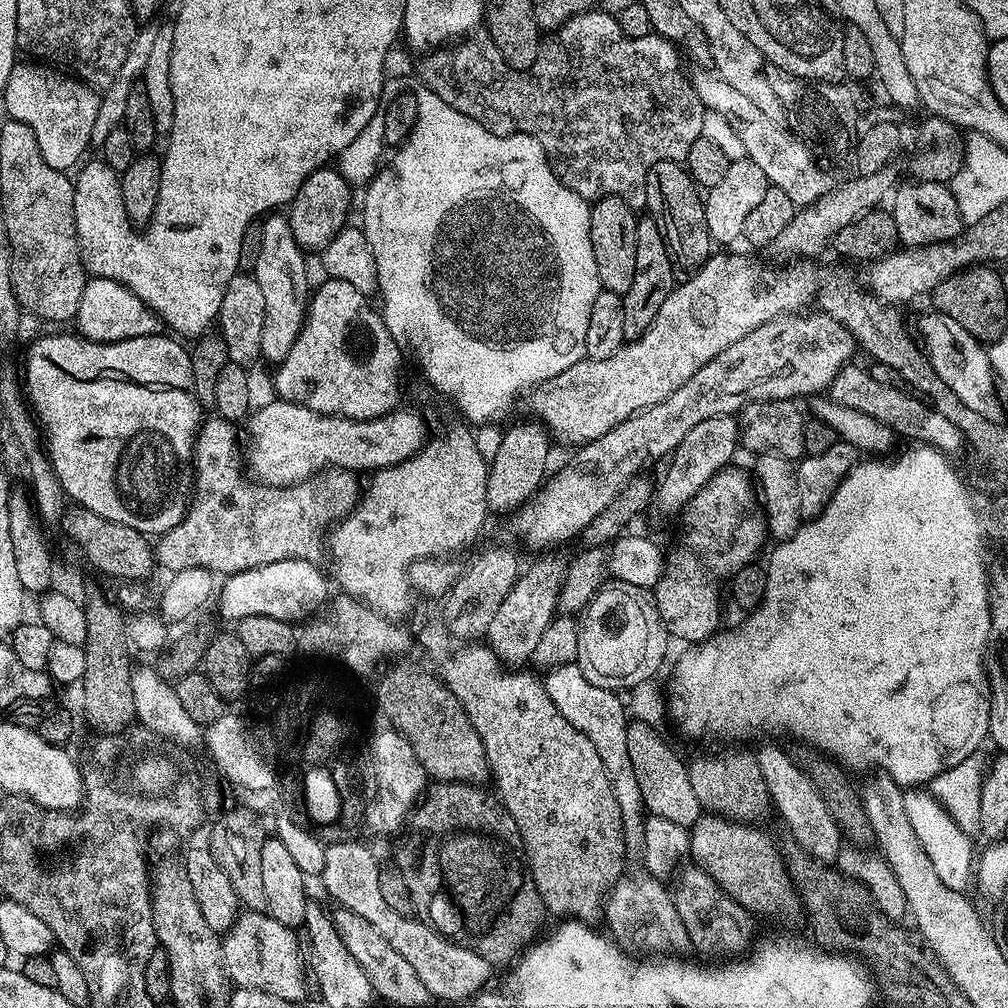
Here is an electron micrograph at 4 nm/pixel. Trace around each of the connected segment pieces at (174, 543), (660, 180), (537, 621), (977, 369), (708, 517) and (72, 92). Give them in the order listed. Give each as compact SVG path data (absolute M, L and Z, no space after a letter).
M212 414L212 417L205 419L203 424L199 427L195 442L194 442L194 464L196 468L196 480L194 476L194 497L191 499L188 511L184 513L182 522L178 522L178 526L174 526L168 532L163 533L159 537L160 541L155 541L154 556L157 563L165 568L168 574L173 574L180 570L193 569L195 567L205 568L206 571L213 574L231 574L235 572L242 572L254 570L255 568L266 566L268 563L282 562L284 559L304 559L313 562L319 561L320 551L325 551L326 548L326 532L324 536L324 527L328 524L328 514L330 512L326 501L322 500L318 484L314 478L300 480L297 484L273 486L267 485L263 482L255 482L251 484L250 481L244 477L242 470L242 448L238 440L238 432L235 428L236 424L233 420L222 419L219 414Z
M675 160L654 162L646 178L647 211L655 216L664 231L664 241L672 255L677 269L685 268L685 273L697 272L714 252L714 241L706 226L704 213L705 197L683 163Z
M556 560L534 561L529 568L527 565L521 571L510 594L506 594L505 600L498 606L498 611L494 614L494 622L490 622L486 640L492 653L509 669L519 669L531 661L546 626L550 626L550 622L557 615L564 569L565 565L559 564Z
M935 310L929 313L929 316L923 318L920 330L926 338L924 344L936 373L970 410L994 413L1000 400L996 397L996 376L992 373L994 362L988 357L988 348L981 341L975 340L966 326L954 322L954 318Z
M723 467L715 476L710 477L683 508L684 521L680 524L680 541L676 544L676 552L667 553L664 572L654 589L661 625L666 632L668 627L669 634L677 636L680 640L699 642L713 635L721 627L720 580L727 581L743 564L753 563L764 544L764 539L767 541L770 536L765 509L758 503L757 489L752 489L752 484L742 469L734 467Z
M17 62L10 70L10 78L2 89L4 108L11 119L26 122L26 126L34 130L38 150L42 150L45 162L54 166L54 170L68 172L85 159L84 151L89 151L90 130L94 130L100 92L59 67L44 62L28 63L32 64Z

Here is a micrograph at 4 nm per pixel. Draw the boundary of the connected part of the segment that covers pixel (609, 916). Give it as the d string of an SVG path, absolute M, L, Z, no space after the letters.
M651 876L638 880L628 879L623 879L612 889L605 903L604 920L616 930L615 939L624 946L630 940L631 946L642 952L668 954L664 956L678 956L676 954L689 951L689 935L678 916L671 891L665 888L667 885Z

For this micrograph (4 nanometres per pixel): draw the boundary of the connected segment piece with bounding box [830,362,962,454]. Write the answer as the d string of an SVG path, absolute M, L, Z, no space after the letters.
M849 362L830 385L831 399L846 404L892 428L897 437L909 436L912 442L931 446L945 454L952 454L956 443L961 442L962 433L958 425L944 417L932 404L925 402L911 391L903 392L896 384L883 384L871 377L867 367L859 368L856 362Z

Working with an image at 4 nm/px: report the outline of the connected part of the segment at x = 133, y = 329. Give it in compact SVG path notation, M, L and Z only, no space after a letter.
M101 276L89 279L82 290L82 302L76 311L75 327L79 335L96 344L113 344L139 336L154 336L161 331L162 321L126 286Z

